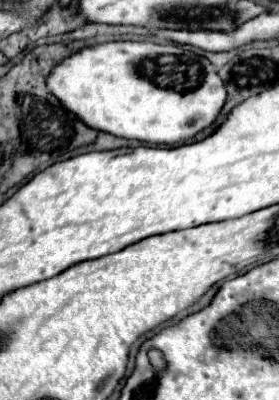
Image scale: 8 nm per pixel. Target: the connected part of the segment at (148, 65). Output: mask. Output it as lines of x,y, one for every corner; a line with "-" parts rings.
113,41
61,62
47,80
49,92
87,126
149,144
183,144
221,114
227,92
213,64
177,44

